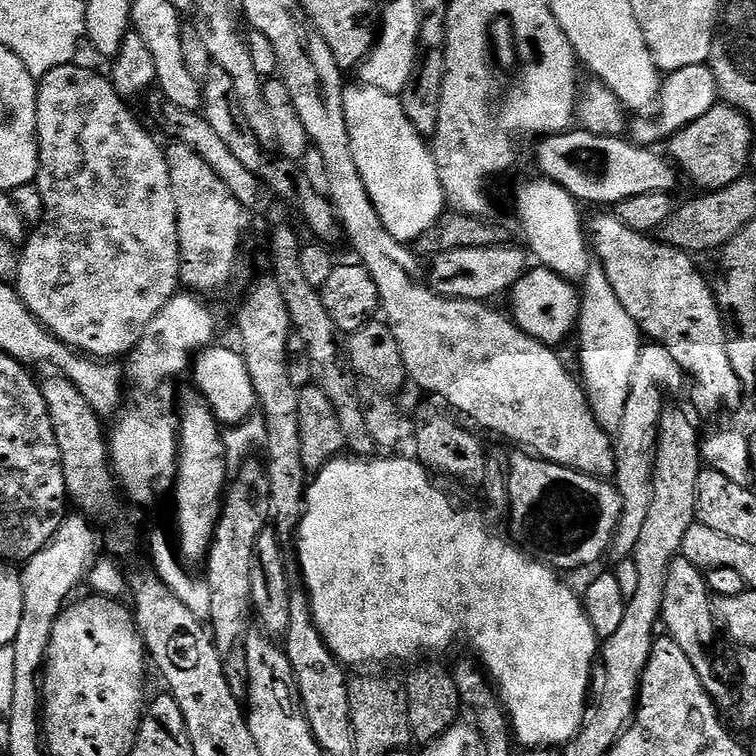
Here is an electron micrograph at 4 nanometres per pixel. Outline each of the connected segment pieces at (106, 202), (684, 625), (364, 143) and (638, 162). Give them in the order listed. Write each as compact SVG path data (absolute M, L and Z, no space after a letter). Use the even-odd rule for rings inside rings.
M73 62L50 70L38 84L37 90L37 142L40 160L34 183L42 194L44 217L40 224L31 229L20 252L20 269L14 285L20 301L28 307L30 314L39 324L44 325L52 335L77 353L89 358L99 358L105 362L115 361L116 356L127 357L136 343L142 338L146 326L158 315L169 300L177 295L180 283L180 247L178 246L178 226L176 225L176 207L174 190L170 186L170 170L165 149L140 125L140 120L127 108L125 97L114 90L107 75L99 76L88 68L79 68Z
M677 556L666 574L666 595L662 597L660 619L664 623L667 635L674 642L678 642L678 646L682 646L682 651L686 653L686 658L690 658L694 670L698 670L703 688L710 694L713 703L720 708L729 703L730 706L734 700L733 691L731 694L724 683L714 680L714 662L708 657L708 647L716 640L716 628L718 632L714 597L708 590L707 575L685 556Z
M363 86L345 87L344 113L346 126L350 134L350 146L356 155L358 174L362 174L362 182L390 234L401 242L414 242L446 211L446 197L442 190L442 182L438 178L438 166L432 156L431 147L426 143L425 137L410 126L410 118L402 110L399 99L382 90L365 88Z
M569 130L537 139L535 144L539 175L560 184L576 201L585 205L615 206L637 194L675 193L678 177L675 163L667 155L659 156L651 147L633 144L631 139Z

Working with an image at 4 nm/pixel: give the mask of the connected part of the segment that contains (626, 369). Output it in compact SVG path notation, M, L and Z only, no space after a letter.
M599 262L593 263L582 281L579 336L580 370L584 374L582 387L588 393L588 405L596 415L596 421L614 434L622 426L626 398L630 398L634 370L638 370L642 333L626 306L618 302L618 294L614 294L614 286L610 286L610 278L606 278L606 270Z

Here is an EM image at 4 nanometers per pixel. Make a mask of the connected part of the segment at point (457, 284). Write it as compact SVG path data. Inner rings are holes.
M512 247L463 248L431 257L430 283L433 290L438 296L448 296L452 300L479 300L481 302L491 301L491 296L496 296L499 292L507 293L530 267L530 260L525 249Z

